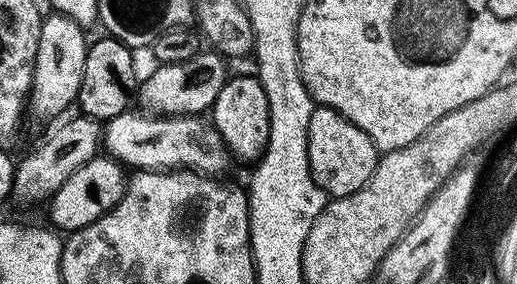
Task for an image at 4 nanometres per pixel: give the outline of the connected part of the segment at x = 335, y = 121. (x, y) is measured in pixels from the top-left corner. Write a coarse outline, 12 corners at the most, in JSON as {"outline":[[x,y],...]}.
{"outline":[[313,107],[310,174],[325,197],[362,190],[374,142],[333,108]]}

